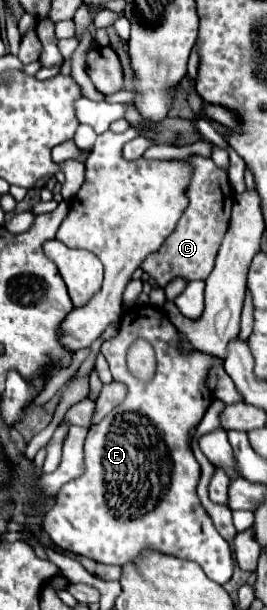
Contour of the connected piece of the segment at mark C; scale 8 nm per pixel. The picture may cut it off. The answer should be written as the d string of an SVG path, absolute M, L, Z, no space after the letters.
M201 155L187 157L195 165L195 173L187 191L189 207L185 209L183 217L179 219L175 231L165 239L159 251L151 253L143 261L143 271L147 271L159 287L165 287L173 277L185 277L187 281L209 277L209 273L215 267L215 257L219 251L219 245L227 233L229 217L231 217L231 205L233 205L233 189L227 181L227 173L221 171L211 159Z

